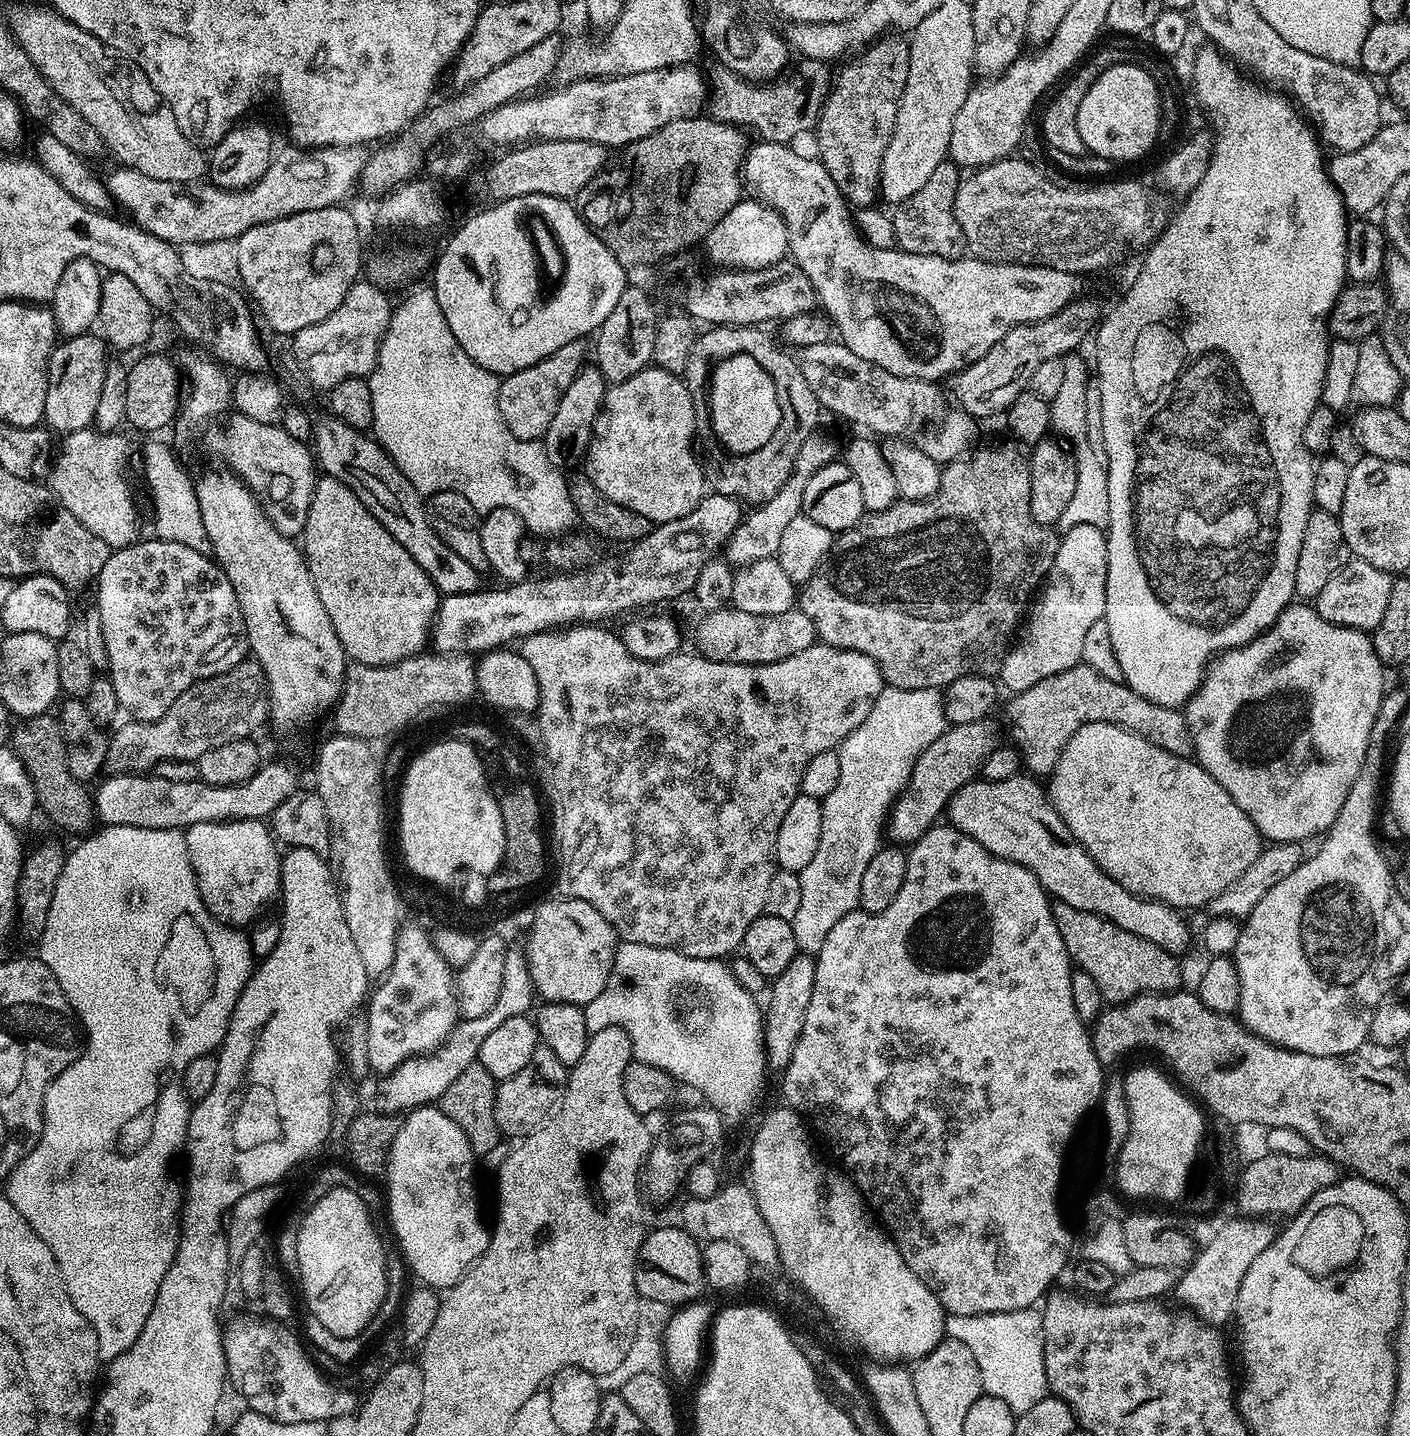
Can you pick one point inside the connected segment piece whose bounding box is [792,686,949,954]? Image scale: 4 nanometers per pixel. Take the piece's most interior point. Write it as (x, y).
(876, 759)

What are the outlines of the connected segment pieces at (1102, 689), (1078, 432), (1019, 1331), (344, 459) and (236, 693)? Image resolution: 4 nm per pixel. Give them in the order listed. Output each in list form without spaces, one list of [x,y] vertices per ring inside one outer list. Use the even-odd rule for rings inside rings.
[[[1082,662],[1070,670],[1062,670],[1062,674],[1042,678],[1038,686],[1017,692],[1011,699],[1004,708],[1004,720],[1012,735],[1011,743],[1023,757],[1023,767],[1032,774],[1051,773],[1066,742],[1070,742],[1074,733],[1090,722],[1117,724],[1119,728],[1146,738],[1146,742],[1154,742],[1154,746],[1162,746],[1162,750],[1170,754],[1186,757],[1193,755],[1190,730],[1180,708],[1158,706],[1150,702],[1150,698],[1142,698],[1142,694],[1125,683],[1102,678],[1098,670],[1090,670],[1090,666]]]
[[[1069,354],[1063,357],[1064,376],[1054,398],[1050,401],[1052,406],[1051,431],[1061,441],[1070,445],[1070,451],[1076,458],[1076,473],[1078,478],[1074,485],[1074,494],[1062,510],[1058,528],[1061,533],[1074,530],[1074,526],[1098,526],[1107,529],[1110,518],[1110,486],[1108,485],[1108,465],[1093,455],[1090,442],[1087,441],[1086,430],[1086,392],[1090,385],[1090,368],[1084,365],[1080,354]],[[1069,440],[1069,441],[1068,441]],[[1072,443],[1072,444],[1071,444]]]
[[[1034,1308],[995,1312],[990,1315],[954,1315],[945,1317],[945,1335],[966,1343],[977,1359],[984,1392],[1006,1402],[1019,1414],[1048,1394],[1045,1374],[1043,1315]]]
[[[324,414],[312,426],[311,443],[314,445],[314,460],[319,471],[326,476],[338,478],[342,486],[350,486],[366,510],[394,534],[394,542],[399,542],[406,549],[406,554],[426,570],[430,582],[444,596],[470,594],[481,587],[481,573],[468,562],[462,562],[446,542],[434,534],[432,522],[426,507],[425,497],[414,490],[414,486],[398,470],[396,463],[388,457],[388,452],[367,431],[346,426],[334,415]]]
[[[245,658],[238,666],[226,670],[217,676],[211,676],[205,680],[199,680],[162,718],[157,720],[132,720],[124,724],[115,733],[111,733],[108,742],[107,771],[112,774],[144,774],[155,769],[157,764],[167,760],[195,760],[213,750],[216,746],[222,746],[226,742],[234,742],[235,739],[247,740],[259,730],[265,723],[269,723],[268,711],[268,683],[264,677],[262,666],[255,658]]]

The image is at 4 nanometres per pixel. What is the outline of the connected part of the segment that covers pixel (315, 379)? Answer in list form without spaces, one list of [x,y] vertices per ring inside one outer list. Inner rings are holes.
[[[361,278],[356,281],[354,286],[350,286],[342,306],[338,306],[338,310],[334,310],[334,314],[322,318],[322,322],[314,322],[314,326],[306,326],[294,333],[291,337],[292,352],[296,355],[301,370],[308,375],[308,380],[314,387],[327,390],[338,386],[338,382],[346,382],[346,378],[371,376],[384,331],[388,328],[392,317],[394,304],[393,301],[388,301],[388,296],[389,293],[385,289],[377,288],[376,285],[369,284],[367,279]]]

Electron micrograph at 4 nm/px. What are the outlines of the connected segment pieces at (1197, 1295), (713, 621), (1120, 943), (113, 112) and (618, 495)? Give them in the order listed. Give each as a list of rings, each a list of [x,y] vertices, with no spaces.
[[[1239,1218],[1228,1220],[1197,1251],[1195,1260],[1179,1273],[1174,1289],[1174,1296],[1181,1300],[1185,1309],[1199,1316],[1205,1324],[1224,1326],[1233,1319],[1238,1290],[1246,1270],[1254,1263],[1254,1258],[1274,1242],[1278,1228],[1268,1218]]]
[[[725,606],[716,612],[700,617],[700,625],[696,628],[695,651],[714,662],[730,662],[731,664],[769,664],[782,662],[782,658],[790,658],[790,654],[799,654],[806,646],[817,643],[814,622],[806,618],[806,614],[793,610],[786,614],[746,614],[746,610],[738,610]]]
[[[1052,900],[1052,913],[1068,957],[1079,971],[1094,978],[1098,990],[1102,990],[1102,998],[1109,1005],[1125,1004],[1127,1000],[1145,996],[1148,992],[1174,992],[1181,987],[1180,964],[1176,961],[1179,959],[1162,950],[1162,946],[1154,946],[1154,942],[1122,930],[1103,916],[1078,910],[1061,900]]]
[[[16,4],[8,12],[6,23],[12,31],[12,36],[21,44],[22,50],[30,56],[31,62],[57,92],[70,106],[74,107],[90,122],[90,126],[101,135],[105,149],[117,156],[119,163],[125,168],[133,168],[150,178],[162,178],[162,182],[178,182],[191,185],[199,181],[206,172],[206,156],[197,145],[178,130],[178,122],[167,106],[159,106],[147,116],[144,112],[135,112],[128,105],[124,92],[120,89],[120,80],[108,61],[109,53],[98,38],[94,38],[86,30],[71,24],[66,18],[59,16],[53,8],[40,4]]]
[[[649,366],[634,378],[611,385],[604,393],[604,404],[592,428],[592,441],[588,444],[586,471],[597,490],[606,494],[610,502],[650,518],[653,525],[665,524],[690,514],[706,494],[704,470],[694,447],[696,411],[687,384],[679,375]]]

